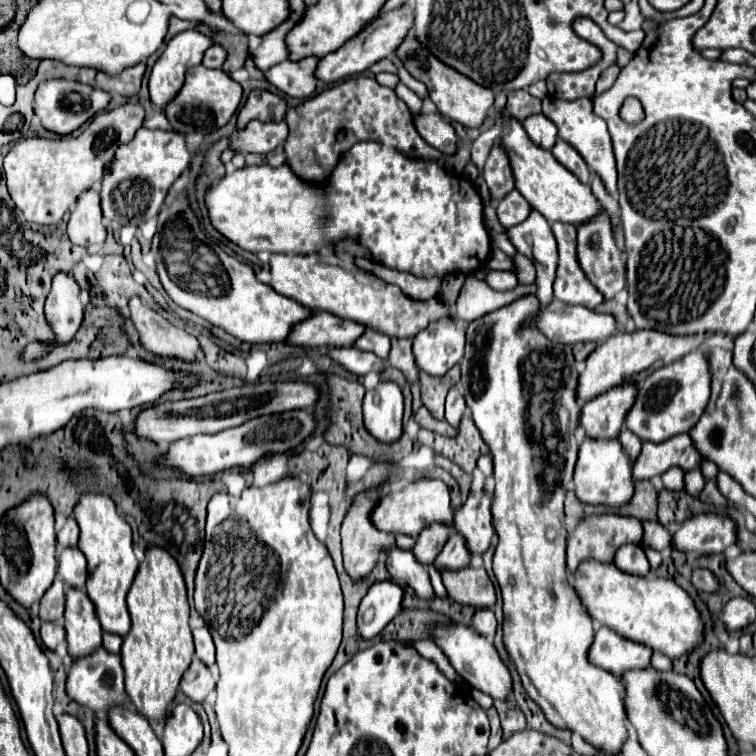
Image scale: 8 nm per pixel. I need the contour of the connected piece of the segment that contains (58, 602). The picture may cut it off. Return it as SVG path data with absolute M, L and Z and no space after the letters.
M56 579L40 599L40 619L60 623L62 615L64 615L64 585L60 579Z

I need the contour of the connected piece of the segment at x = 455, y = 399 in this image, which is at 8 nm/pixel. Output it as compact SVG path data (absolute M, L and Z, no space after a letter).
M450 389L448 397L446 397L446 421L456 429L460 427L460 419L464 415L464 409L466 409L466 403L464 403L464 397L454 389Z

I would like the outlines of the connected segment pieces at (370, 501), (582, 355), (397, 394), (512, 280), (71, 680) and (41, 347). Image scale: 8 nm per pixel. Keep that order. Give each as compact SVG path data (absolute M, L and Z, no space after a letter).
M372 491L372 493L362 493L348 509L346 517L344 517L344 523L342 523L342 555L344 555L344 569L346 573L358 581L362 577L366 577L374 565L378 563L380 555L384 553L384 549L390 549L394 545L394 535L392 533L384 533L384 531L378 531L372 521L368 519L370 517L370 511L374 509L376 501L378 501L378 493Z
M576 343L576 345L574 345L574 357L576 357L576 361L582 365L584 359L594 351L596 345L598 345L598 343Z
M380 381L364 397L364 425L382 443L394 443L402 435L404 397L396 383Z
M488 271L488 277L486 277L486 283L494 289L494 291L510 291L518 285L518 279L514 273L508 273L508 271Z
M102 647L92 651L92 655L86 655L86 659L76 659L68 667L66 677L66 693L76 703L90 707L98 717L104 717L108 707L128 703L128 695L124 691L124 671L120 665L120 655L108 653Z
M34 341L34 343L30 343L26 349L24 349L24 359L28 359L28 361L32 361L32 359L40 359L40 357L44 357L46 355L46 345L44 343L38 343L38 341Z

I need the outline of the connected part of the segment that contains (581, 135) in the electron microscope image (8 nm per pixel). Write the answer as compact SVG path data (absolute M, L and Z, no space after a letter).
M544 97L542 99L542 113L558 127L558 137L570 143L588 163L588 167L602 179L606 181L606 191L610 195L616 195L616 161L612 153L612 141L608 135L608 127L604 119L600 119L592 111L592 101L588 97L576 99L576 101L564 101L564 99L552 99Z

